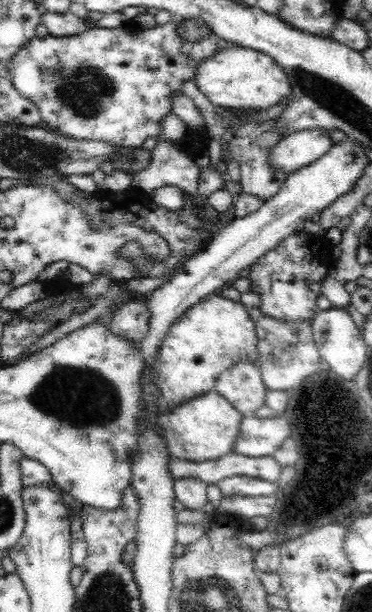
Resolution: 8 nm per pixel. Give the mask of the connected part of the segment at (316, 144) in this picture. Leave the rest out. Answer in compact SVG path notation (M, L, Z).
M309 128L289 134L278 144L271 166L293 173L325 156L335 146L326 128Z

